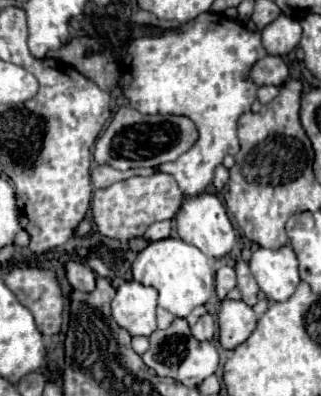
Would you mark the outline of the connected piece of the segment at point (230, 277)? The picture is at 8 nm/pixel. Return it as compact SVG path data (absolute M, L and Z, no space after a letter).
M225 265L225 267L219 267L217 271L217 295L219 299L225 299L225 295L237 285L237 277L235 277L235 269Z

